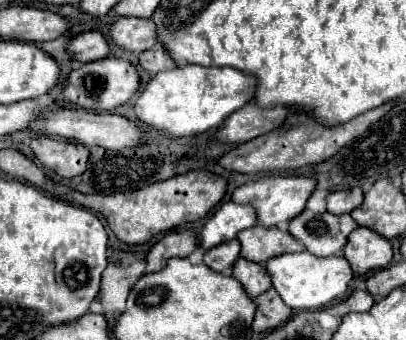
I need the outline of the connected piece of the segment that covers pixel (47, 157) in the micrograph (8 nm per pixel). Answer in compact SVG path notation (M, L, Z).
M41 136L31 142L31 148L39 162L57 172L61 178L81 176L87 168L89 150L83 144Z

